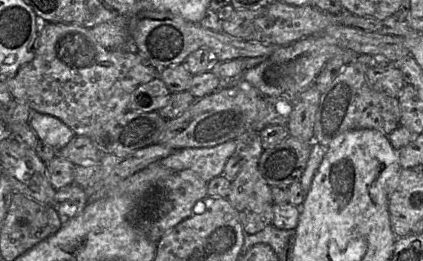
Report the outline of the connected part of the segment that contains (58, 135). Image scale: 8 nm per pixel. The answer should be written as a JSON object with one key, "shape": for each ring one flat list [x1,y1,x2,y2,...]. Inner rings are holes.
{"shape":[[33,111,28,121,39,140,60,150,73,139,75,133,58,118]]}

